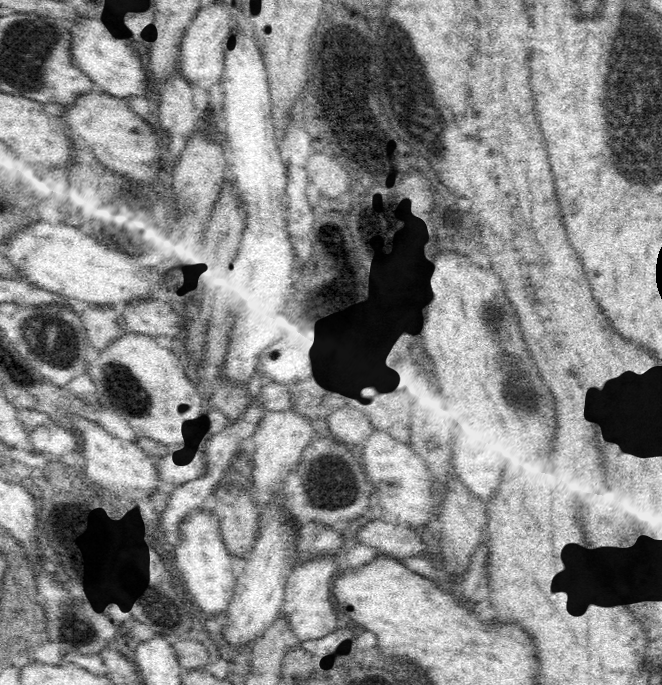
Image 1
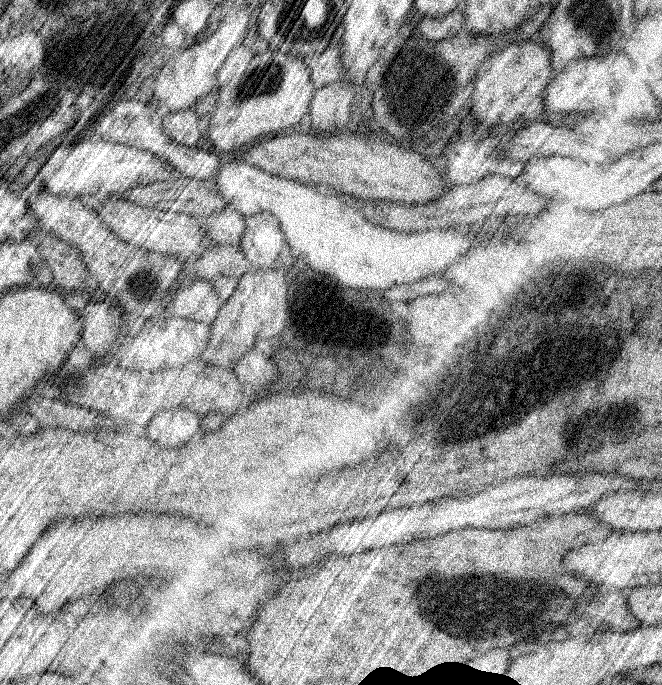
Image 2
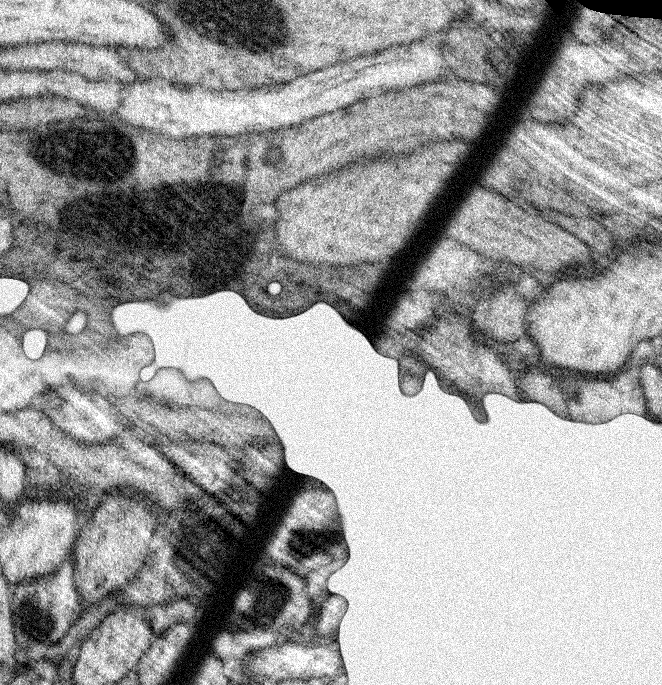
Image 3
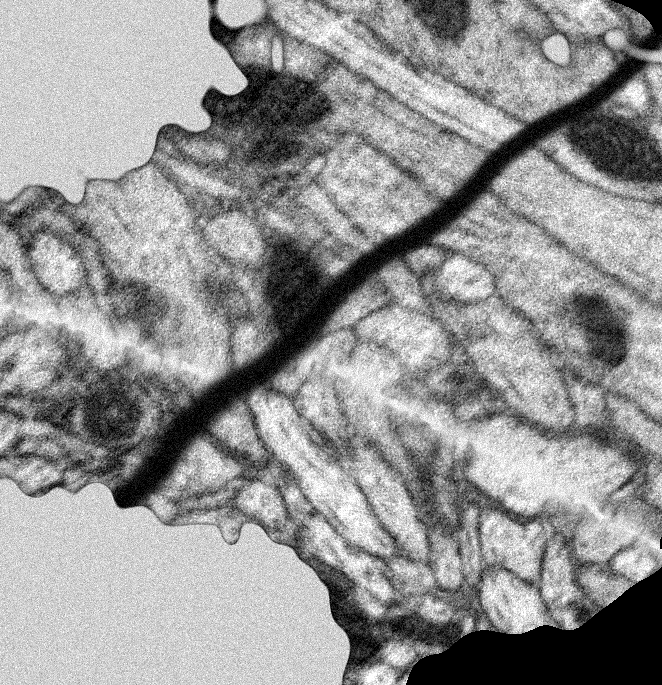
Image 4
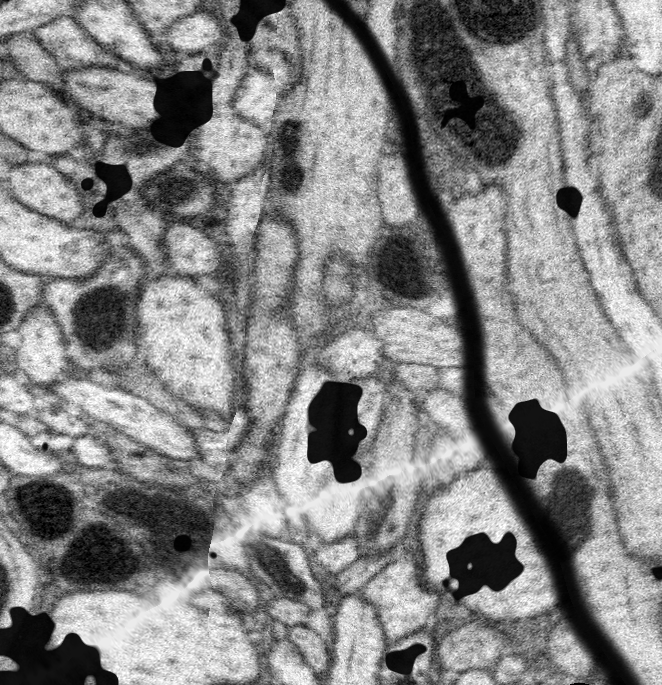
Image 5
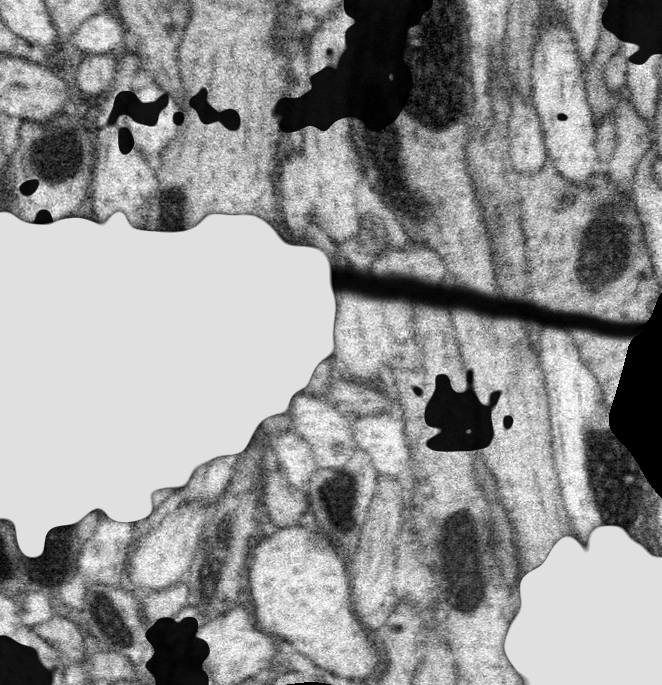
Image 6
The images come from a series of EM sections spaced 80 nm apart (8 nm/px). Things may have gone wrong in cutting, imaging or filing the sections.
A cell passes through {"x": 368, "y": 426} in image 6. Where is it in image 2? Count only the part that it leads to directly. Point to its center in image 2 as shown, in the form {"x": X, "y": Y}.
{"x": 171, "y": 428}

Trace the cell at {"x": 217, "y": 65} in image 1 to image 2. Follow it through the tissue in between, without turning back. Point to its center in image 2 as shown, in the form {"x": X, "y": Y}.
{"x": 557, "y": 177}

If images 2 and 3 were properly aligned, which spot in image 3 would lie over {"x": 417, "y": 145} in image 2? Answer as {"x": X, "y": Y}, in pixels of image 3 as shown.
{"x": 239, "y": 491}

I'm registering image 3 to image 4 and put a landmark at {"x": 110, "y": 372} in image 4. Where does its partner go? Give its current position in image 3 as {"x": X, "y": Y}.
{"x": 190, "y": 513}

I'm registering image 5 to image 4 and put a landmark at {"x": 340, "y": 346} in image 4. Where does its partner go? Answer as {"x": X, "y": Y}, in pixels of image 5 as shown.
{"x": 427, "y": 375}

